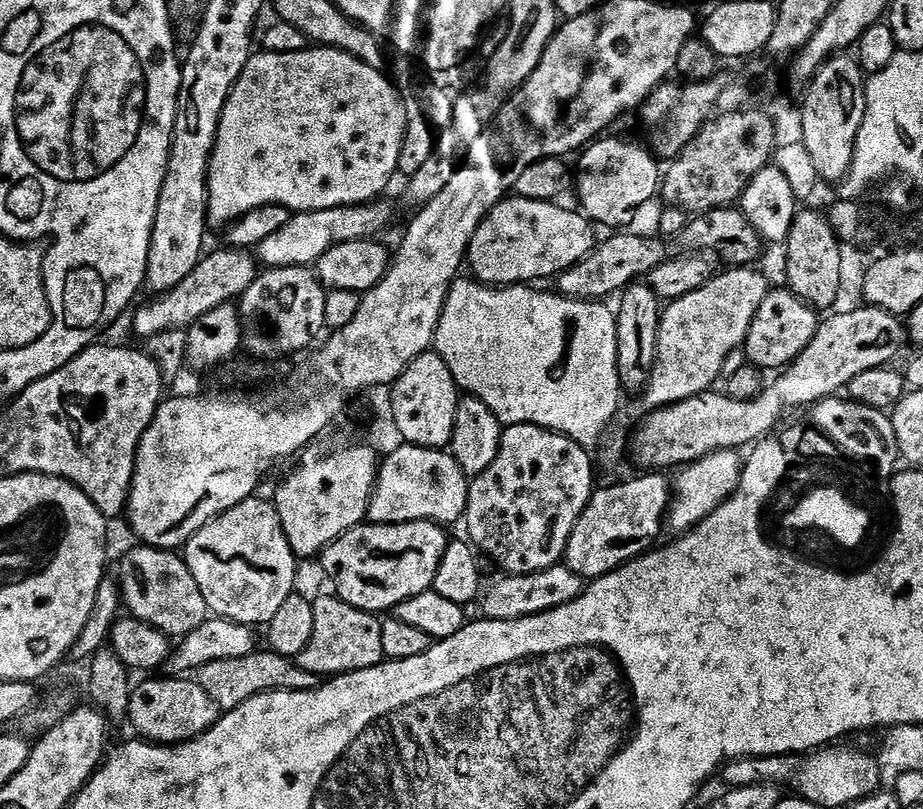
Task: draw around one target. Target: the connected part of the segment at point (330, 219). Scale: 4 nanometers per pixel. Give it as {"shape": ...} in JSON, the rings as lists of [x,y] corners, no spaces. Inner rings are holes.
{"shape":[[[381,198],[370,204],[295,213],[278,234],[270,234],[258,246],[259,263],[268,268],[303,268],[315,265],[322,254],[339,243],[379,237],[379,232],[392,220],[392,208],[386,201]]]}

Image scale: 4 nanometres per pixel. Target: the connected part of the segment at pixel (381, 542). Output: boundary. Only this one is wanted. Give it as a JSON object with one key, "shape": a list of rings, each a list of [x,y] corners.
{"shape":[[[434,521],[398,525],[365,522],[342,534],[323,550],[319,562],[337,586],[337,597],[363,612],[391,613],[406,598],[429,591],[438,574],[442,554],[450,542],[445,529]]]}

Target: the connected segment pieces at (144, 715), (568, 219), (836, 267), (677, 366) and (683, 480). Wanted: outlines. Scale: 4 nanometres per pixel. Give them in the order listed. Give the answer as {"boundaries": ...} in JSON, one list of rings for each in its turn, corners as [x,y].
{"boundaries":[[[[144,678],[140,685],[131,689],[128,698],[128,714],[127,719],[132,720],[132,724],[136,727],[135,735],[143,738],[153,744],[184,744],[188,740],[198,738],[204,732],[209,732],[214,727],[216,721],[220,719],[222,710],[214,702],[214,698],[210,698],[210,694],[206,694],[206,690],[202,690],[202,686],[192,678],[172,678],[176,680],[152,680],[156,678]]],[[[521,194],[501,200],[500,205],[480,223],[470,242],[466,260],[470,268],[472,264],[471,275],[479,283],[489,286],[516,286],[521,282],[540,282],[536,280],[544,280],[552,275],[555,277],[591,255],[598,247],[597,229],[592,221],[579,211],[571,212],[570,209],[559,208],[558,205],[560,204],[551,199],[534,200]]],[[[804,206],[794,218],[794,226],[786,241],[788,248],[788,280],[787,287],[800,299],[805,300],[817,310],[837,307],[836,299],[840,296],[840,283],[844,280],[844,256],[840,253],[842,241],[836,237],[832,221],[814,209]]],[[[752,266],[729,267],[727,270],[724,270],[728,272],[721,271],[719,275],[717,275],[716,279],[711,280],[711,282],[708,284],[706,289],[706,295],[708,295],[708,297],[704,297],[704,294],[697,295],[695,298],[693,298],[691,295],[686,295],[682,298],[671,301],[671,303],[669,303],[667,307],[663,309],[660,318],[660,329],[658,330],[658,354],[656,355],[656,365],[652,371],[650,382],[642,393],[642,399],[644,399],[644,408],[646,410],[645,413],[651,414],[657,409],[669,408],[672,404],[677,404],[683,400],[690,400],[695,396],[702,396],[705,392],[709,391],[713,385],[715,385],[712,383],[714,383],[716,379],[721,379],[721,377],[724,376],[723,367],[727,365],[727,360],[730,358],[732,352],[737,351],[737,349],[743,345],[744,341],[747,340],[748,331],[754,322],[754,314],[758,314],[758,306],[762,306],[762,302],[766,298],[766,294],[768,291],[770,291],[770,283],[768,284],[767,278],[764,277],[762,273],[755,272],[756,270],[757,269]]],[[[727,448],[721,452],[712,452],[693,464],[683,465],[675,473],[676,480],[674,476],[674,499],[666,517],[667,531],[683,534],[710,518],[738,490],[745,463],[745,457],[739,451]]]]}

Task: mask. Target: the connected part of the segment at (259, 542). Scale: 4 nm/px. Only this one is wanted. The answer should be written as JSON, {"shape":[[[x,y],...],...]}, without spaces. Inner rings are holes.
{"shape":[[[259,495],[252,496],[216,516],[209,524],[202,526],[198,534],[191,536],[182,549],[183,560],[206,598],[209,613],[249,626],[266,626],[274,614],[278,614],[282,602],[294,595],[298,563],[298,557],[292,552],[290,542],[282,530],[282,518],[278,518],[275,503],[271,499],[260,499]]]}

